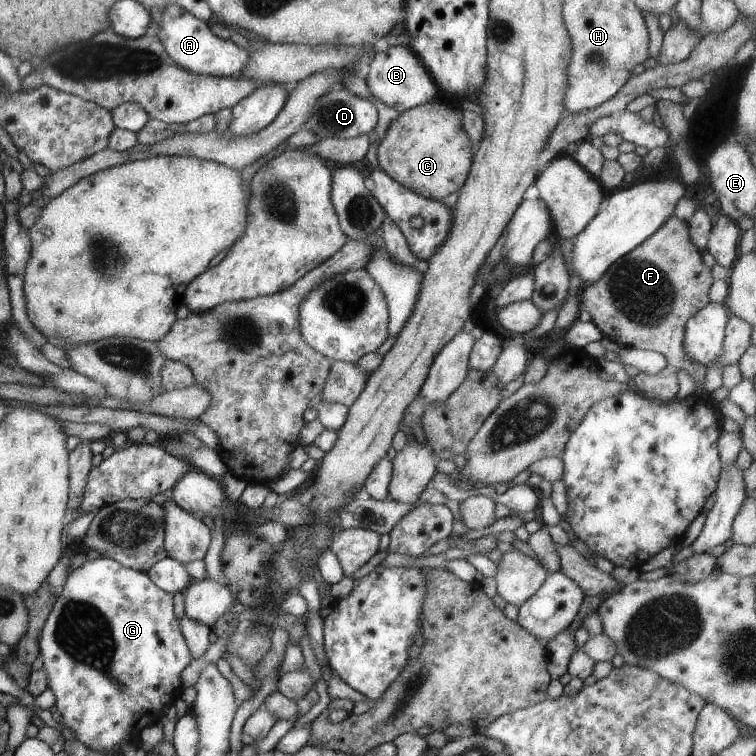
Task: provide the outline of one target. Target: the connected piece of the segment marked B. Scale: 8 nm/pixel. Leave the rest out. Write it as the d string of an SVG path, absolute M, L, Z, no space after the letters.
M404 45L390 46L383 52L377 51L367 66L367 76L364 78L369 94L395 112L403 112L436 98L437 88L425 65L419 62L415 52Z

